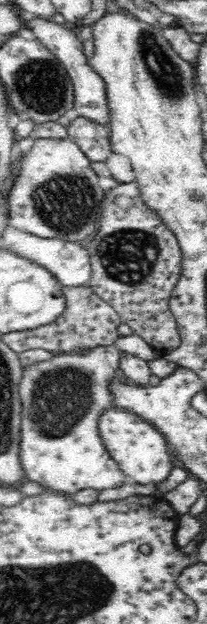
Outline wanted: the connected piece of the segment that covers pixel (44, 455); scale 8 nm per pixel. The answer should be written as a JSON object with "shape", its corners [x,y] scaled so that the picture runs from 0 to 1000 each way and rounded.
{"shape":[[[459,554],[420,564],[309,563],[246,574],[121,585],[92,631],[106,644],[106,688],[92,732],[130,769],[217,784],[357,793],[382,785],[459,782],[507,785],[614,772],[565,739],[546,736],[478,692],[478,673],[517,657],[556,655],[551,614],[609,612],[575,593],[585,571],[565,556]]]}

